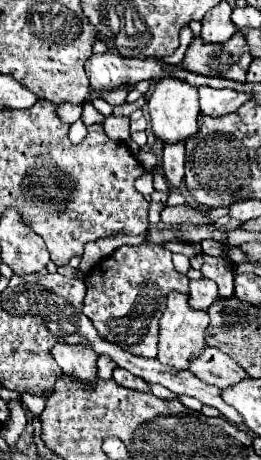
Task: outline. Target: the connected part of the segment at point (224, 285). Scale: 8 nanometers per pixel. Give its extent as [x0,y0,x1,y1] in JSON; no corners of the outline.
[201,256,233,298]

